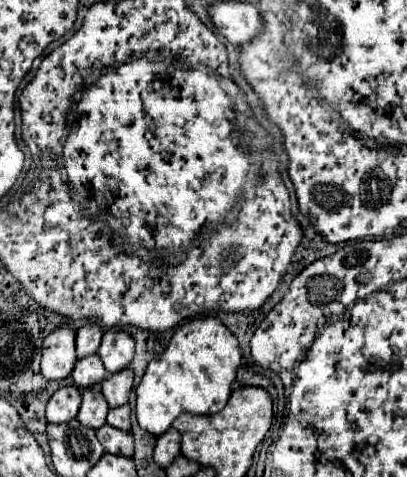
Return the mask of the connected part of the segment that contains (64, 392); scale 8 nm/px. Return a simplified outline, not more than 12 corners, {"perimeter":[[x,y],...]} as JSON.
{"perimeter":[[76,385],[60,387],[46,405],[50,423],[78,415],[80,391]]}

